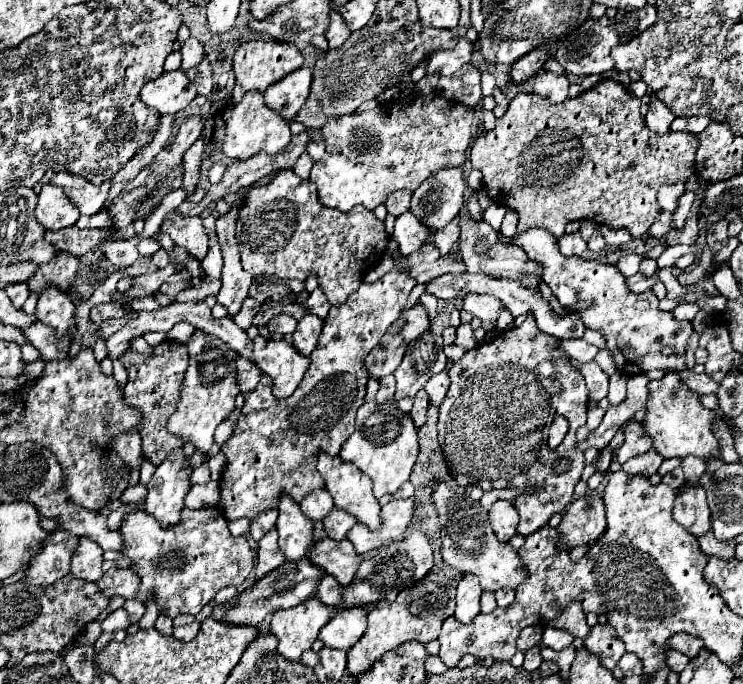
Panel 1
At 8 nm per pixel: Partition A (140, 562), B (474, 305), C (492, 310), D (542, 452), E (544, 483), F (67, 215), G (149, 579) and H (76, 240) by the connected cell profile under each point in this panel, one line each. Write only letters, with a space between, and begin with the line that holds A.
A G
B C
D E
F
H

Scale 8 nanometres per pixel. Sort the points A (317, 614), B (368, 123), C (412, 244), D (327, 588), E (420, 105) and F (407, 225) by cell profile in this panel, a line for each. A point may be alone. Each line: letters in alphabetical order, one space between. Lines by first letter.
A
B E
C F
D

